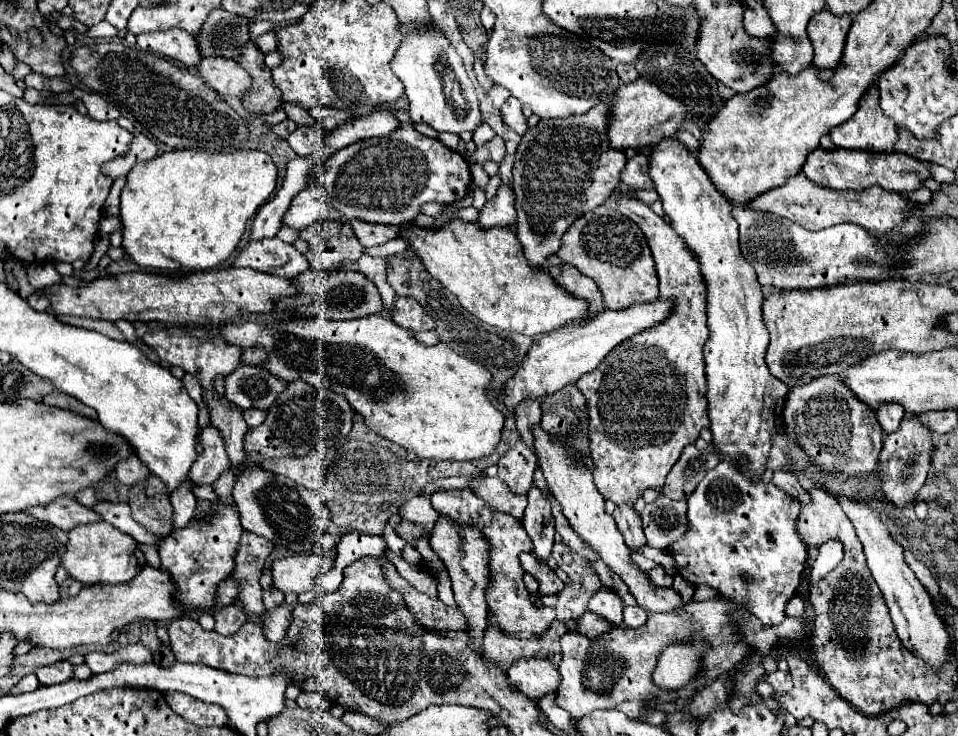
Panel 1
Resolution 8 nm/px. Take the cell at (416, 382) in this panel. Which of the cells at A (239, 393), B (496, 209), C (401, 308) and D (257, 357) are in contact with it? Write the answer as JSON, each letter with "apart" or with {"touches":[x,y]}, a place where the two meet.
{"A":{"touches":[273,374]},"B":"apart","C":{"touches":[400,325]},"D":{"touches":[259,349]}}

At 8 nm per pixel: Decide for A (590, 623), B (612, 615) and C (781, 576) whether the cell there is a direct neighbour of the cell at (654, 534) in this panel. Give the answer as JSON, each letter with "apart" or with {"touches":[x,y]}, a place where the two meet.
{"A":"apart","B":"apart","C":{"touches":[686,526]}}

